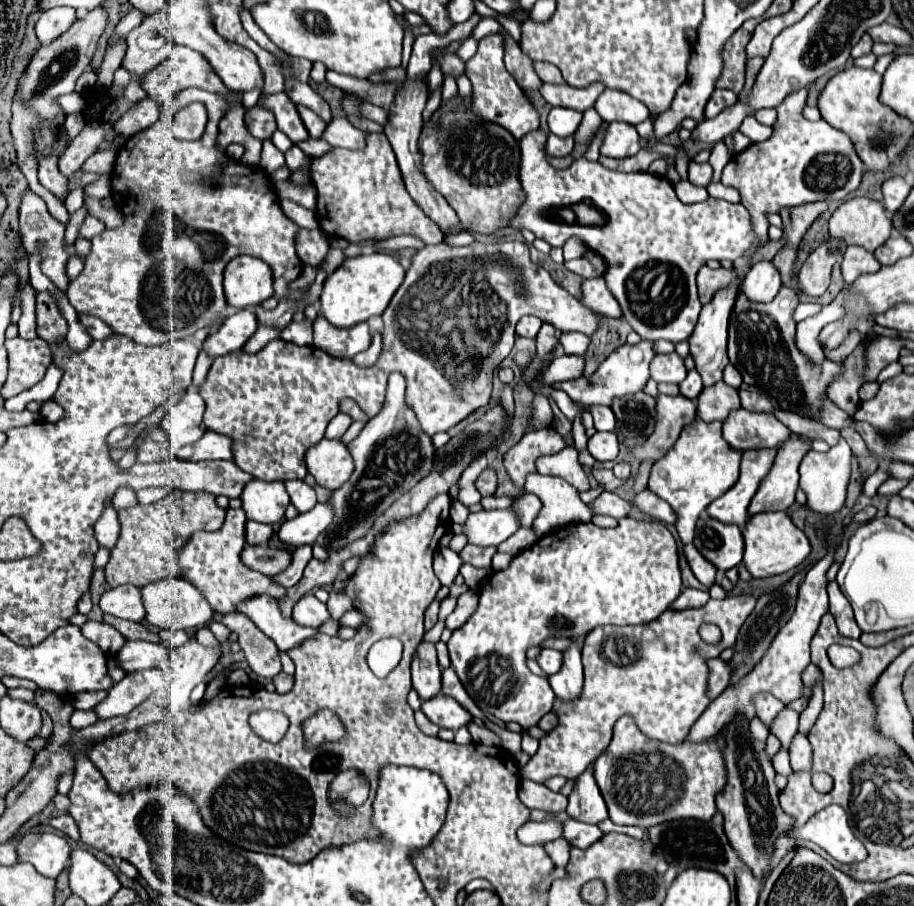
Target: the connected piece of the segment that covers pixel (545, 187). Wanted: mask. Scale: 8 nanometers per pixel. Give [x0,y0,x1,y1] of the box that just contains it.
[507,129,759,343]

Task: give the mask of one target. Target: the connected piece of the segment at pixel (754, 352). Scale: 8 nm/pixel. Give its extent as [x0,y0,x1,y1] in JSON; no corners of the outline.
[729,287,883,455]

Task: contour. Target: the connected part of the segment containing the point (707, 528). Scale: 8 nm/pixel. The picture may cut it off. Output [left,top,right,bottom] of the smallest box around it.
[693,511,745,571]

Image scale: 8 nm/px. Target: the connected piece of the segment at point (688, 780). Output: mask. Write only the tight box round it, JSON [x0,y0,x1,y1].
[595,715,727,827]

